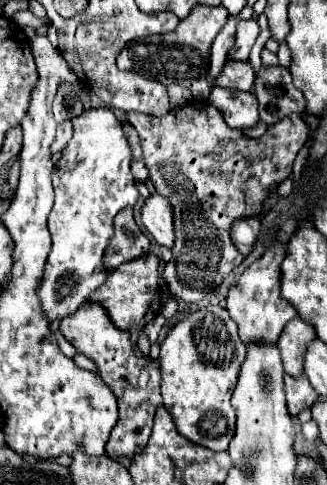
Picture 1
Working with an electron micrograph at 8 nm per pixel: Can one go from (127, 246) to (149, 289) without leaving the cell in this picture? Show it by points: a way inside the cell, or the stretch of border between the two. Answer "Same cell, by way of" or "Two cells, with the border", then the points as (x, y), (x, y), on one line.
Two cells, with the border (110, 271), (117, 269), (128, 261), (144, 257), (144, 255), (151, 252)

